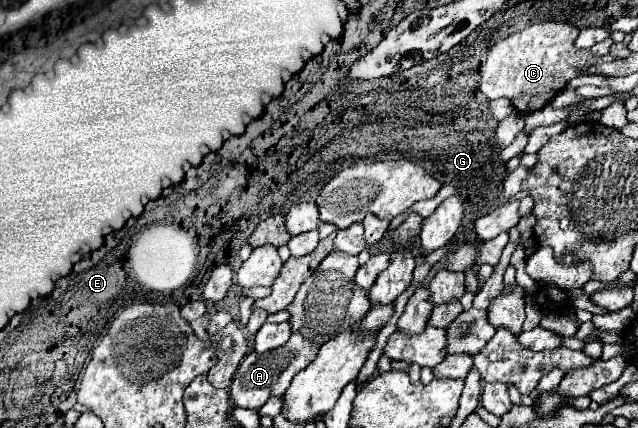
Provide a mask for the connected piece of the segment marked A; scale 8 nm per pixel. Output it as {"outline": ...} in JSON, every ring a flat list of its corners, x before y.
{"outline":[[293,333,291,339,273,349,273,351,267,351,267,353,249,353,239,369,235,371,233,379,231,379,231,391,229,391,229,397,233,401,235,407,245,407,245,409,259,409,261,405,265,405,265,401,269,397,283,397,293,375,297,375,301,369,305,369,317,355,319,351,319,345,313,347,313,343,309,343,307,339,303,339,299,333]]}

